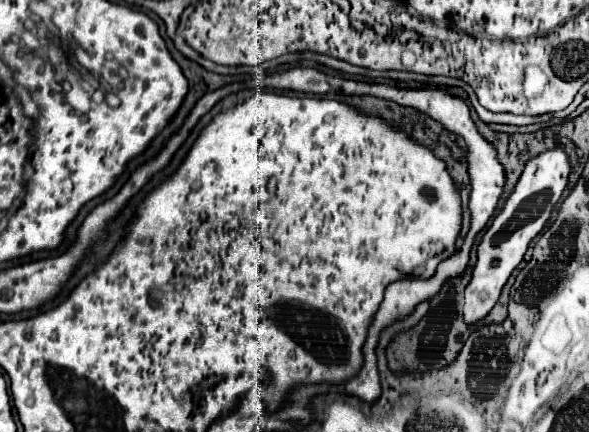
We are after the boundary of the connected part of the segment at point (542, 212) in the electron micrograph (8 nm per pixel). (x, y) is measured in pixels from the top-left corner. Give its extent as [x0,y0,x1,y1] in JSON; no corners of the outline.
[465,148,571,324]

